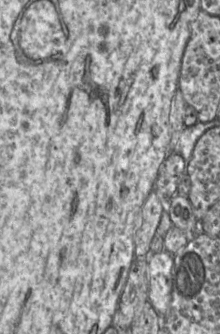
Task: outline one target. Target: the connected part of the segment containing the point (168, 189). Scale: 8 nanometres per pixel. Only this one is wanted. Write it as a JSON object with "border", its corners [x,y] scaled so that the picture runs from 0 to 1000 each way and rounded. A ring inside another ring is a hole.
{"border":[[[768,455],[732,494],[700,548],[700,569],[750,605],[782,596],[805,578],[805,557],[845,518],[845,482],[805,455]]]}

